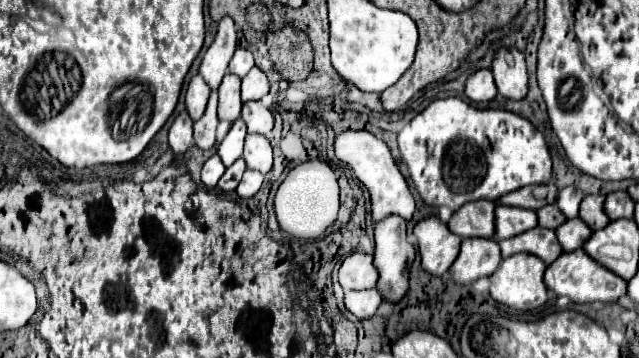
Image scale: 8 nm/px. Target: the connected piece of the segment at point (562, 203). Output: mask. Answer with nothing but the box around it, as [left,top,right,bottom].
[558,188,584,218]

